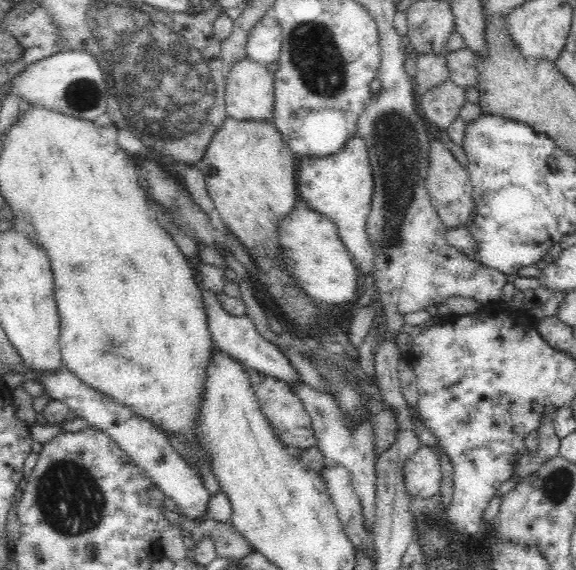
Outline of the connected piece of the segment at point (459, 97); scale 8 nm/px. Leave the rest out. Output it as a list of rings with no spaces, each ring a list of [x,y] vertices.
[[[450,79],[437,87],[420,91],[419,103],[423,109],[421,116],[440,129],[447,129],[466,102],[465,89]]]

